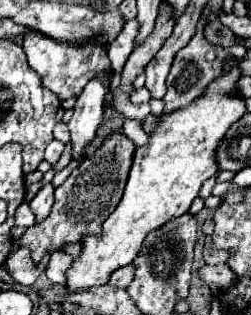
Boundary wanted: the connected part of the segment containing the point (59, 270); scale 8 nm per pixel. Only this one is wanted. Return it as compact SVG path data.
M52 253L50 261L48 261L48 267L46 267L46 275L52 283L56 285L66 285L66 271L72 267L72 257L68 253Z

